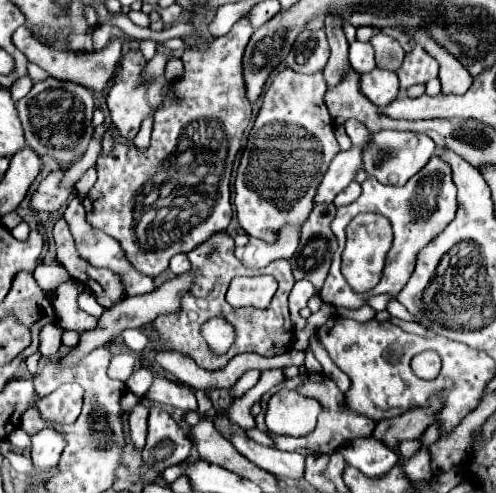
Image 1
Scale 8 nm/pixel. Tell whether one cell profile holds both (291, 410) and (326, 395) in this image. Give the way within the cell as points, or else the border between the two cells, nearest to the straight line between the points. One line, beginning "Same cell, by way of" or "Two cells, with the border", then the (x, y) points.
Two cells, with the border (272, 434), (308, 436), (317, 426), (318, 417), (323, 414), (323, 407), (321, 407), (319, 401), (310, 398), (306, 394)

